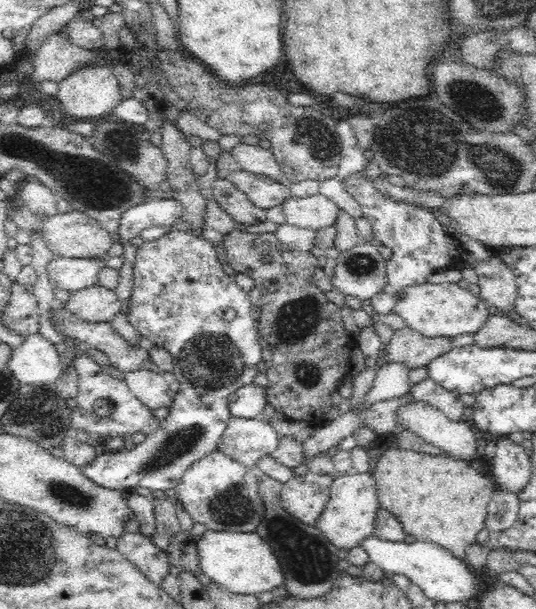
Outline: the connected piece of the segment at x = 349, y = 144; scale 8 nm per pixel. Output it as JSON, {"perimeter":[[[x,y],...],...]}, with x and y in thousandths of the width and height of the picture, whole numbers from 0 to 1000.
{"perimeter":[[[636,194],[627,200],[627,210],[638,232],[634,271],[627,292],[640,297],[662,282],[681,278],[688,264],[681,263],[674,245],[666,240],[662,217],[649,197]]]}

